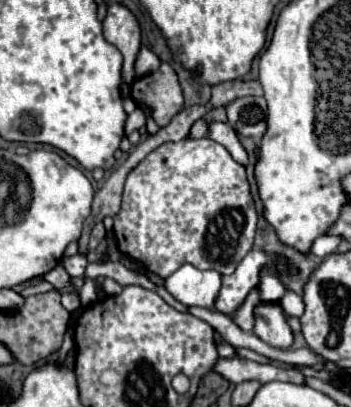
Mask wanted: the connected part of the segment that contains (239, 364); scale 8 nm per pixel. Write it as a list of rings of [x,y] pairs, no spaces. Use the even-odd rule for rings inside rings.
[[[218,358],[216,364],[212,366],[216,374],[226,378],[230,384],[240,384],[244,380],[260,380],[262,384],[272,382],[272,380],[282,380],[282,382],[294,382],[294,384],[304,384],[304,376],[294,370],[282,370],[276,366],[262,366],[256,362],[250,362],[246,358]]]

